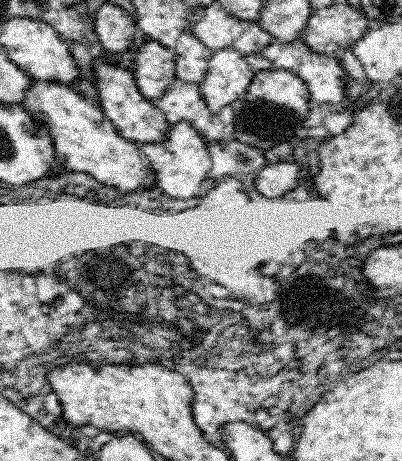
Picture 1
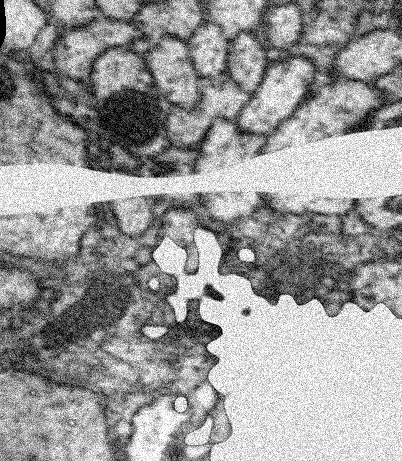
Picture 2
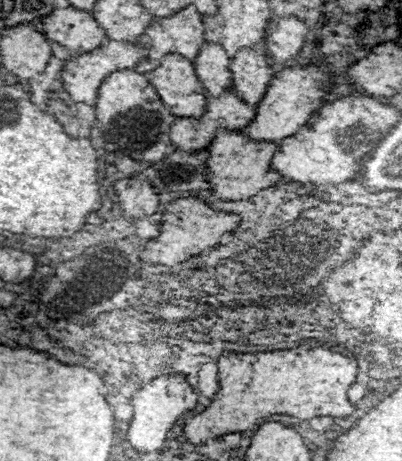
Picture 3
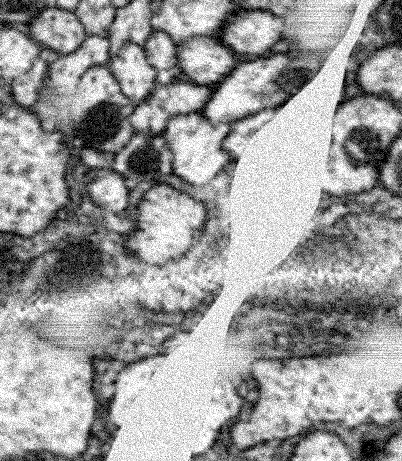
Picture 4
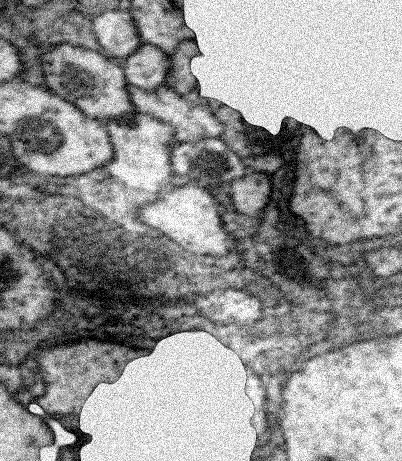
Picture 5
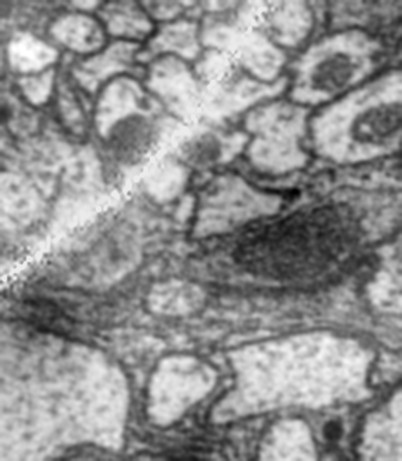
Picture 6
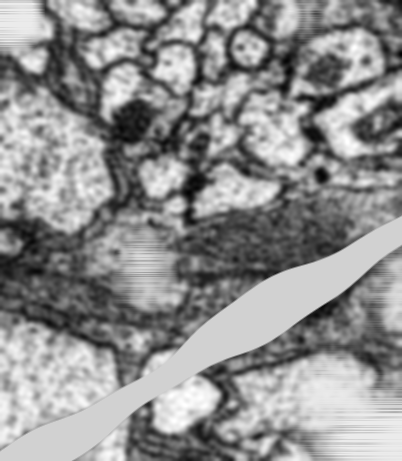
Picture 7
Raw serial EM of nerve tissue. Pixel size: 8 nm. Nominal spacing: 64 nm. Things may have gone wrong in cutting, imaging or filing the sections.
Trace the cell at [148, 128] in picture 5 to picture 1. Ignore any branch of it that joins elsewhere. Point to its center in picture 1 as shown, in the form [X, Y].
[180, 162]

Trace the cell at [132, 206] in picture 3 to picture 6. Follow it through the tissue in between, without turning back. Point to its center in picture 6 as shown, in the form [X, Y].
[165, 180]

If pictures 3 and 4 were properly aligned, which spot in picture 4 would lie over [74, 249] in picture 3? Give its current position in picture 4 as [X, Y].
[40, 244]

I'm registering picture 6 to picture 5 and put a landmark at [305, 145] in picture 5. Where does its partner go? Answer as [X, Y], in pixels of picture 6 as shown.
[90, 153]

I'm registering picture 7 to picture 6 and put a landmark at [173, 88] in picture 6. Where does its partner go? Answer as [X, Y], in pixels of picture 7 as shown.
[175, 74]

